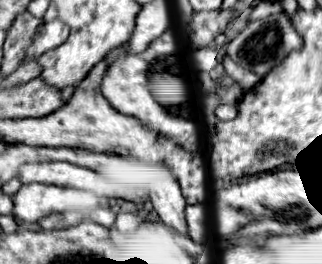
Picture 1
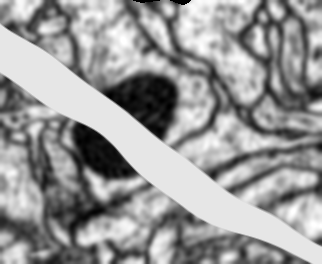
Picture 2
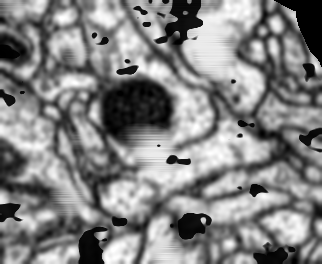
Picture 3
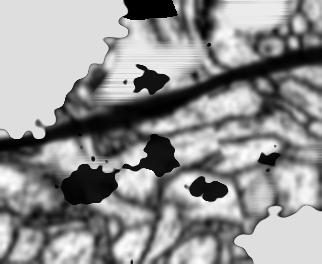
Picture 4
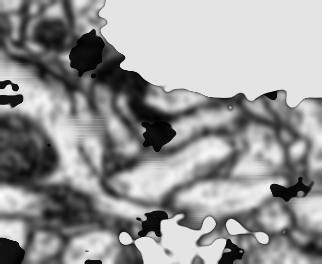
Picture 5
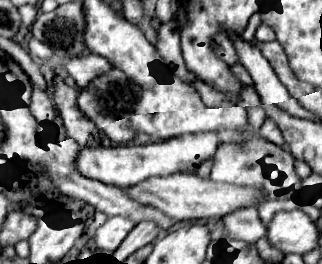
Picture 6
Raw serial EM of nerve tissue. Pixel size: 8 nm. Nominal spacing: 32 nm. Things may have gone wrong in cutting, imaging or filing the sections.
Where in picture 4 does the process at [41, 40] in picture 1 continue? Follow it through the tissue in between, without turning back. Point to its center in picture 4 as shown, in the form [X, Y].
[273, 47]

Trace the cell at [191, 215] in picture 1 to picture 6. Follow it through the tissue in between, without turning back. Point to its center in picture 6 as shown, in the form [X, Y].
[109, 237]

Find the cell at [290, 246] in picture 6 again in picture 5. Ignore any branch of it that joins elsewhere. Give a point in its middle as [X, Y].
[313, 214]

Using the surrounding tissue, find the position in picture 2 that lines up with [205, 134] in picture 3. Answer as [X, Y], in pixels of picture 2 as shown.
[203, 126]

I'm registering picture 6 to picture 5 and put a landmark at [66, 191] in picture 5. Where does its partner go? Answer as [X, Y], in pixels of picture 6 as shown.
[44, 164]

